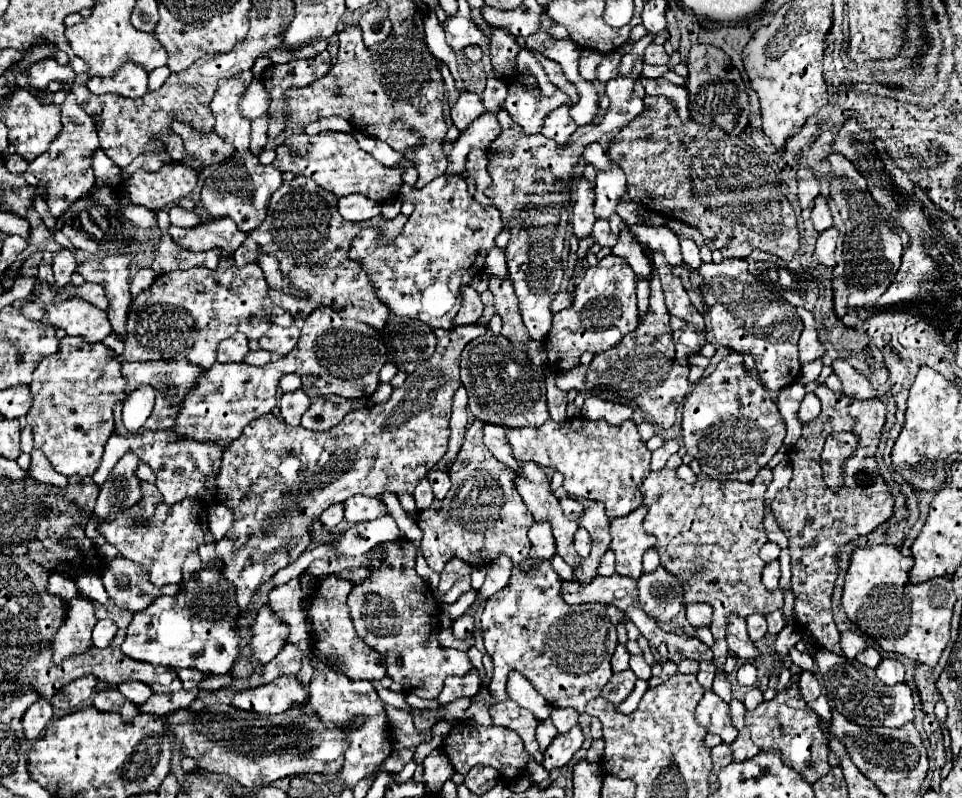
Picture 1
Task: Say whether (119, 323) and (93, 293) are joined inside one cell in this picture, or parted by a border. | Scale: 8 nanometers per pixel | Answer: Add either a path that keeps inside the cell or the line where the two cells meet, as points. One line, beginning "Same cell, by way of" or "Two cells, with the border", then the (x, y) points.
Two cells, with the border (86, 282), (91, 282), (102, 286), (106, 298), (108, 299), (108, 309), (106, 311)

